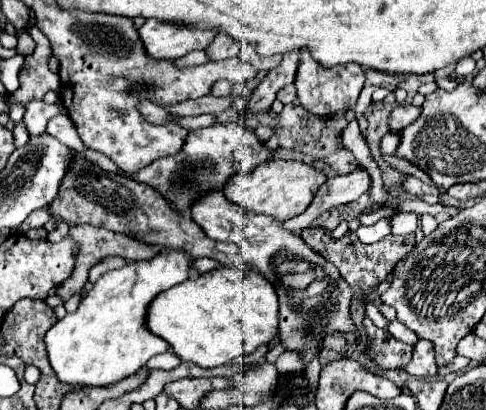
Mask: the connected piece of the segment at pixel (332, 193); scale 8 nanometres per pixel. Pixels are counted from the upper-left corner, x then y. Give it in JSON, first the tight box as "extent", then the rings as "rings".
{"extent":[282,170,370,234],"rings":[[[354,170],[344,176],[328,178],[326,184],[314,196],[312,204],[306,208],[306,212],[302,212],[300,216],[296,216],[292,220],[282,222],[282,226],[294,234],[300,234],[304,228],[310,228],[312,222],[320,214],[356,200],[368,188],[370,188],[370,176],[368,176],[368,172],[362,172],[362,170]]]}

